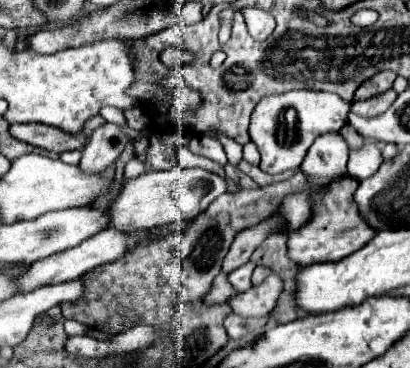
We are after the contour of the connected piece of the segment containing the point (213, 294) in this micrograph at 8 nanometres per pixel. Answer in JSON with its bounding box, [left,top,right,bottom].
[206,274,238,304]

